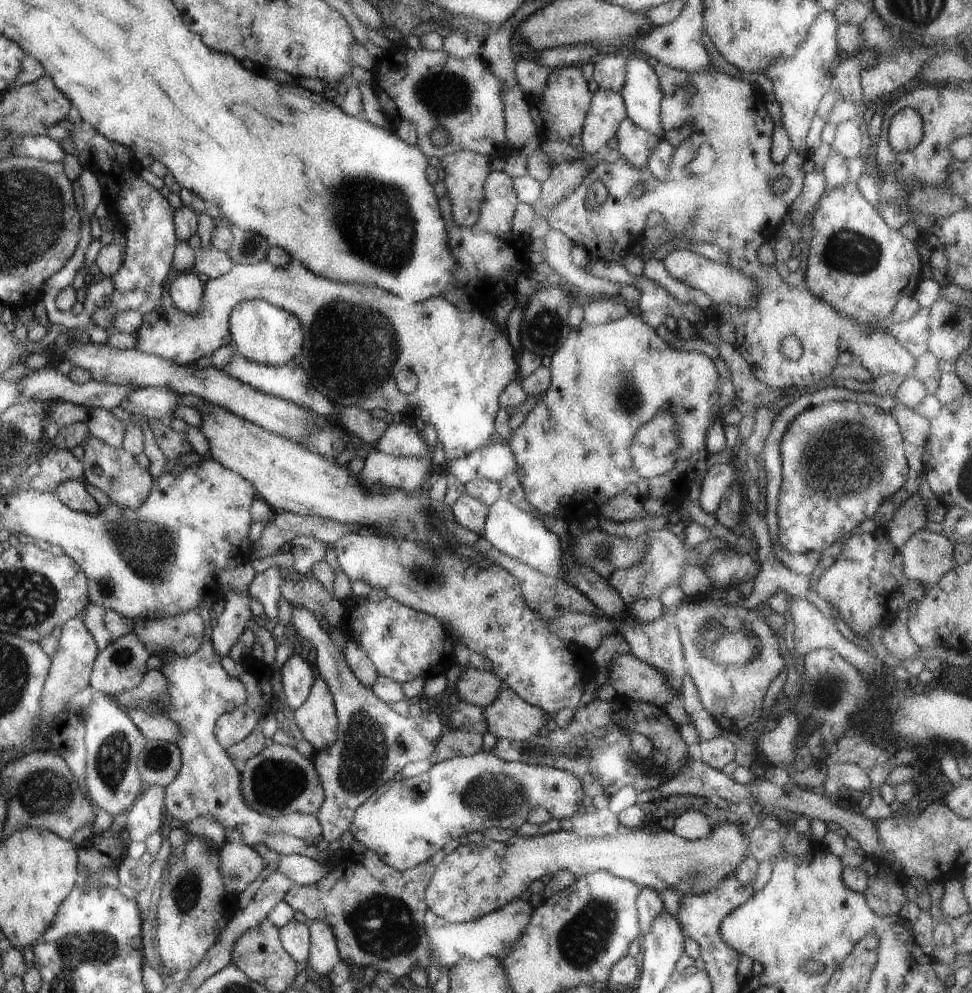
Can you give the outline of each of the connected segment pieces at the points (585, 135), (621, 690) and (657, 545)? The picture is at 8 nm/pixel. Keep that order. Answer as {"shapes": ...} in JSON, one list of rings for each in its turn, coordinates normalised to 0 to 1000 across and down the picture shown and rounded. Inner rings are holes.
{"shapes":[[[[610,89],[608,96],[595,147],[604,156],[629,146],[637,124],[644,118],[637,94]]],[[[647,658],[635,661],[627,669],[623,685],[637,701],[671,709],[681,713],[685,708],[694,707],[693,695],[683,681],[671,671]]],[[[684,532],[670,535],[666,544],[668,544],[668,550],[664,554],[666,558],[662,558],[655,570],[645,571],[645,574],[631,573],[624,582],[626,587],[634,594],[643,610],[655,602],[668,602],[668,600],[676,602],[684,590],[699,588],[701,576],[704,576],[707,570],[724,574],[733,557],[744,555],[747,548],[739,541],[728,541],[715,551],[708,552],[703,545]]]]}

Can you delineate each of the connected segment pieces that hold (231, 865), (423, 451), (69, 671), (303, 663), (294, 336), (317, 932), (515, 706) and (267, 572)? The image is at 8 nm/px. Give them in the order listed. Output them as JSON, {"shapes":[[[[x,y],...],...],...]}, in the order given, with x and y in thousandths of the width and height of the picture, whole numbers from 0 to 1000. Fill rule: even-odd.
{"shapes":[[[[228,848],[224,877],[234,898],[245,901],[271,876],[272,867],[262,855],[246,849]]],[[[402,426],[386,445],[386,454],[404,459],[433,460],[443,463],[433,437],[417,427]]],[[[73,621],[62,632],[63,639],[60,650],[57,657],[51,661],[51,672],[40,702],[43,728],[49,728],[61,716],[65,715],[68,707],[77,698],[83,697],[92,689],[91,681],[93,680],[95,667],[102,657],[83,623]]],[[[299,658],[287,672],[289,682],[289,697],[293,711],[303,715],[317,702],[320,690],[324,687],[324,673],[315,664],[305,658]]],[[[264,301],[245,304],[236,313],[234,330],[242,354],[254,363],[272,368],[303,364],[312,342],[309,324],[294,312]]],[[[329,926],[319,927],[317,938],[319,952],[314,968],[326,981],[335,983],[350,967],[345,942],[341,934]]],[[[520,691],[496,714],[500,737],[510,744],[538,745],[561,730],[561,718],[553,711],[541,708]]],[[[277,570],[267,578],[261,578],[255,588],[254,598],[271,610],[271,617],[266,619],[267,622],[273,624],[285,620],[283,607],[288,600],[288,586],[290,584],[286,572]]]]}

